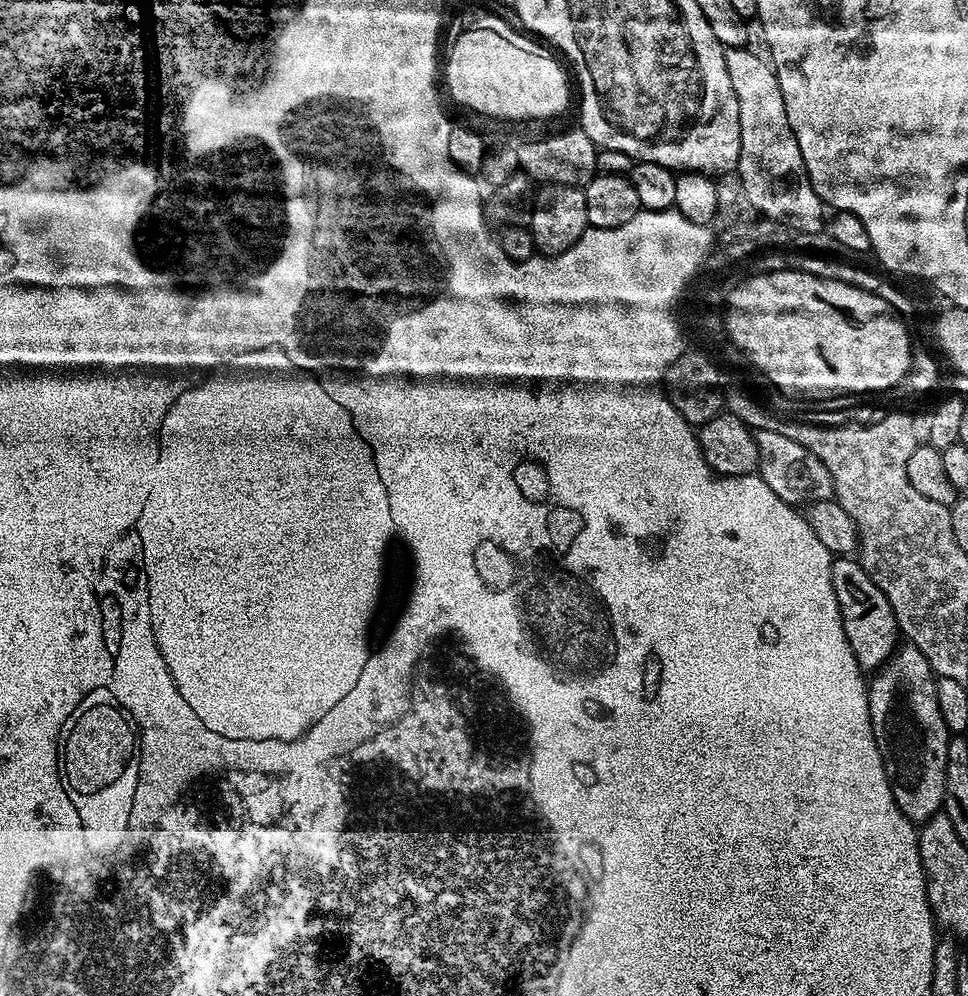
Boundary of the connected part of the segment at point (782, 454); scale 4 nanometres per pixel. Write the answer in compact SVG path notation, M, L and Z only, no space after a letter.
M757 429L754 435L759 446L757 473L778 498L782 498L787 504L798 506L800 502L809 504L831 499L835 495L833 478L830 477L826 464L808 448L777 431Z

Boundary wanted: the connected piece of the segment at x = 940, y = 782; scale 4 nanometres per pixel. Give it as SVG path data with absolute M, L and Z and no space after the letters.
M912 644L897 647L887 664L868 684L870 722L882 754L884 769L892 781L892 793L906 818L919 826L944 806L946 750L950 733L938 710L938 677L930 662Z

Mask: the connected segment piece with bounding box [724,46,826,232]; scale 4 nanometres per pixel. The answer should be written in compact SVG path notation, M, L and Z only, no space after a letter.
M751 47L725 48L726 70L730 74L730 82L734 85L734 94L738 94L738 122L740 123L740 184L744 187L744 196L757 208L761 217L776 219L786 223L793 230L800 232L819 232L825 223L824 201L814 194L814 186L810 186L810 178L806 174L806 166L802 162L802 150L798 150L798 138L794 138L794 130L790 130L790 118L786 118L786 102L782 102L782 86L778 86L776 69L763 55L751 52Z

